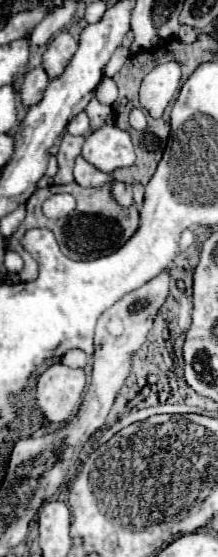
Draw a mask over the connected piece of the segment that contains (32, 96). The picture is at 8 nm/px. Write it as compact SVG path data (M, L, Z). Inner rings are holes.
M37 66L37 68L29 70L25 74L25 80L23 80L23 86L21 86L23 104L27 104L27 106L37 104L43 98L43 92L45 92L47 84L49 84L49 76L47 76L43 66Z

